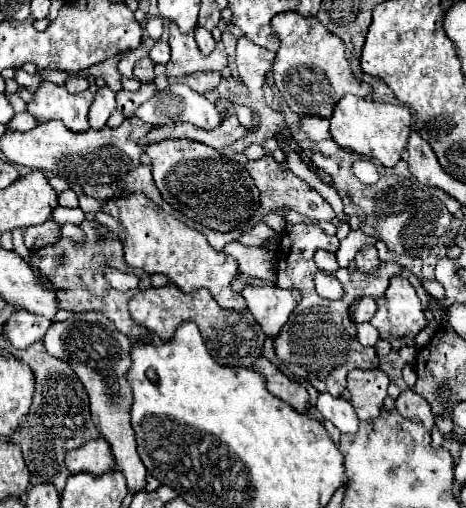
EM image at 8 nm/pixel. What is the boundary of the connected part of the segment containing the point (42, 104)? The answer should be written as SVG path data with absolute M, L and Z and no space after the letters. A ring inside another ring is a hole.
M43 82L29 102L29 114L39 122L61 120L73 132L89 130L87 112L93 102L93 92L85 90L81 94L69 94L63 86L53 82Z

